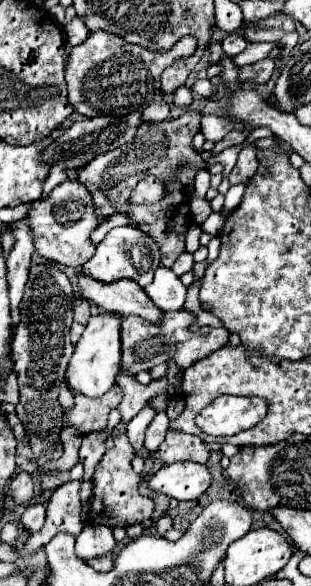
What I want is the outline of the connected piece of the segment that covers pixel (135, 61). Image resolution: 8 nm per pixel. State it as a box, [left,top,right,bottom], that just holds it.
[66,30,196,122]

